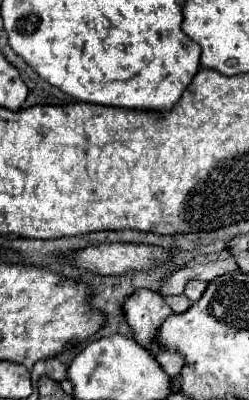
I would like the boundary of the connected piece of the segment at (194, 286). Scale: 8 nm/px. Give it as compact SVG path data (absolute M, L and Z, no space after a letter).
M189 281L185 285L185 295L195 303L203 295L203 289L207 289L207 283L205 281Z

